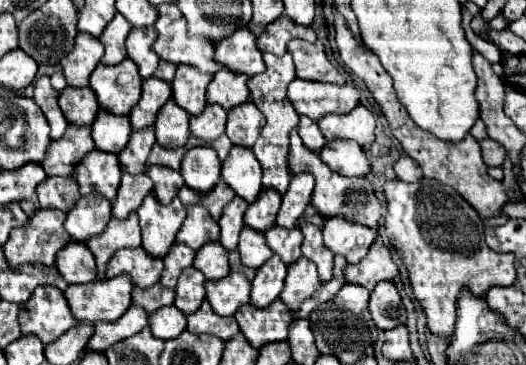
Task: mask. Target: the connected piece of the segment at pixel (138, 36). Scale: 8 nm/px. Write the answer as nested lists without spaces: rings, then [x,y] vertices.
[[[150,27],[150,29],[132,29],[128,39],[126,39],[126,51],[128,51],[128,59],[132,59],[138,69],[140,69],[140,75],[144,79],[152,77],[152,73],[156,71],[158,67],[158,57],[156,53],[152,51],[152,45],[156,41],[156,29]]]

